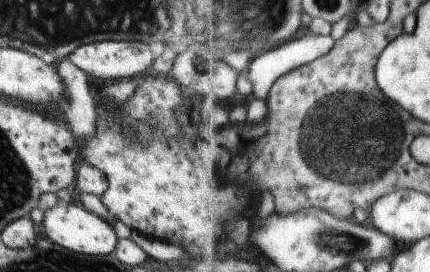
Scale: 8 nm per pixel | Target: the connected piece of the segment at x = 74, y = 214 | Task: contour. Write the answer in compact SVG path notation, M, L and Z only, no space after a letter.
M75 200L69 204L58 204L45 210L44 219L40 227L40 236L49 238L58 246L63 246L73 253L87 254L91 256L113 253L119 238L112 223L107 222L97 214L88 211L82 203Z

